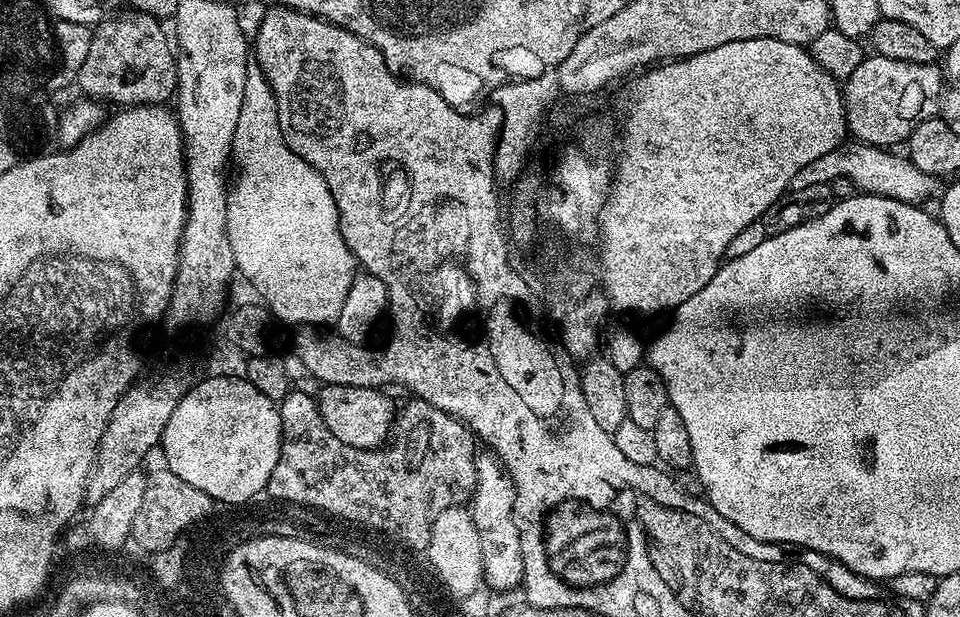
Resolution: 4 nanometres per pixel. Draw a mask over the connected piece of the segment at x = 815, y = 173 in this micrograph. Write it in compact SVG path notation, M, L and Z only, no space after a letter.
M859 142L850 144L830 150L830 154L822 154L822 158L814 158L814 162L802 166L802 170L794 174L792 188L802 190L806 186L831 185L836 178L841 176L848 178L861 193L894 198L914 205L919 205L941 191L941 181L937 177L918 170L918 166L914 166L907 155L895 156L895 151L874 148L871 144Z

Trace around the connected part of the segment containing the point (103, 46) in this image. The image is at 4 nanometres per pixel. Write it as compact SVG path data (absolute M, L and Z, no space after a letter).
M127 11L109 15L92 28L90 50L86 62L82 62L82 70L78 70L75 87L80 87L85 97L101 102L117 100L120 106L163 105L176 95L177 53L173 41L169 33L168 36L164 33L165 25L151 13Z

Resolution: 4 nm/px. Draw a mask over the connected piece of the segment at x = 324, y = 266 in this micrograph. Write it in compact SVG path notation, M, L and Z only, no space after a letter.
M252 66L248 69L248 77L246 78L246 94L244 95L244 101L242 102L242 110L240 111L240 117L238 118L238 126L236 127L236 133L234 134L234 142L232 143L232 154L231 159L234 161L235 167L236 164L240 167L240 173L236 176L236 184L234 180L234 187L230 192L230 199L228 201L228 237L230 238L230 246L234 250L234 258L236 259L236 267L238 269L239 275L242 277L245 276L246 279L249 280L250 283L253 284L254 287L260 291L259 299L263 301L265 305L270 309L271 315L275 317L277 321L285 320L286 323L292 324L291 326L301 326L301 325L317 325L317 326L327 326L331 325L333 321L335 321L336 317L340 315L340 311L342 310L342 302L346 302L346 294L350 290L350 286L352 285L353 280L356 279L358 272L358 261L356 259L356 255L350 251L348 248L348 243L344 240L344 235L340 232L340 212L336 209L336 200L332 196L332 191L330 190L330 186L325 182L322 178L322 174L318 170L314 170L314 166L310 166L305 162L301 156L298 154L294 154L294 150L290 150L290 146L286 142L286 138L282 134L282 126L278 122L278 110L276 109L276 99L274 98L274 94L272 93L272 87L270 86L270 82L264 76L264 71L260 69L259 66Z

